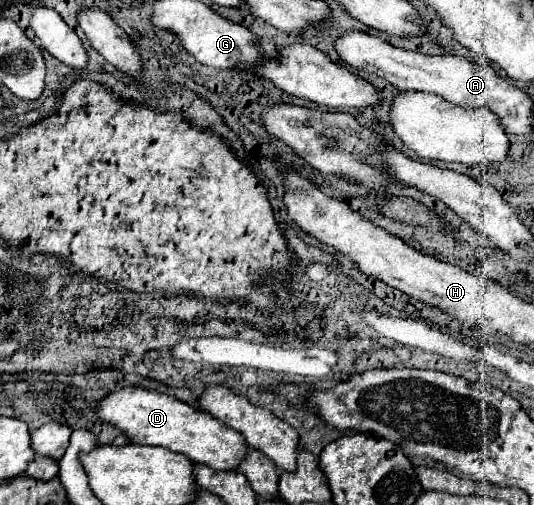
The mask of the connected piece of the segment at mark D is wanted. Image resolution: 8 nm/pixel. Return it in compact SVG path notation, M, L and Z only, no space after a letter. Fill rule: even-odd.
M123 387L107 393L99 405L97 415L103 423L117 427L131 443L143 445L161 445L175 453L183 453L191 457L195 463L203 463L215 471L237 469L241 459L245 457L245 439L237 431L225 427L209 413L203 413L171 395L141 389L141 387Z

